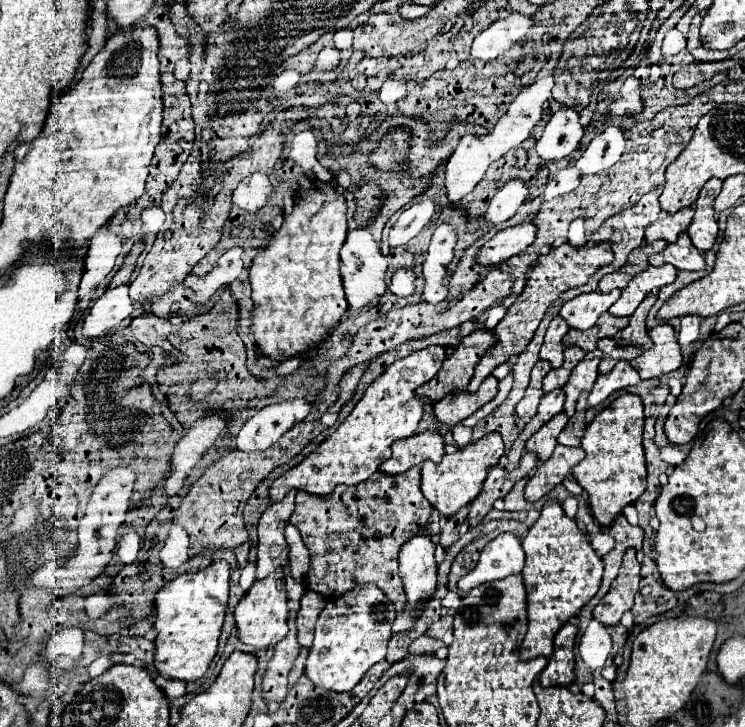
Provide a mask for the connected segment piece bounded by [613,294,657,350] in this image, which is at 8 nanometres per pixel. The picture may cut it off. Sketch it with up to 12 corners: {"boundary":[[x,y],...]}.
{"boundary":[[647,294],[629,318],[629,326],[613,336],[619,344],[641,350],[653,346],[645,318],[657,300]]}

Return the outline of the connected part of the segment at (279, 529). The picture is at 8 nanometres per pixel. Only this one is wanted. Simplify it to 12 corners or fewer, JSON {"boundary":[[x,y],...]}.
{"boundary":[[295,490],[269,504],[257,530],[257,578],[283,568],[289,600],[303,596],[287,562],[285,526],[293,514]]}

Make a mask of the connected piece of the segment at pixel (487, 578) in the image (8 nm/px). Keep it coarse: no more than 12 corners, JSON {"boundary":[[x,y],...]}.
{"boundary":[[499,534],[467,576],[483,584],[523,570],[517,536]]}

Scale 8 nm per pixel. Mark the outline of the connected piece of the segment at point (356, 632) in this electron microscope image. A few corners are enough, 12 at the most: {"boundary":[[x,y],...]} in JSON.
{"boundary":[[375,584],[329,600],[305,664],[349,692],[385,658],[395,606]]}

